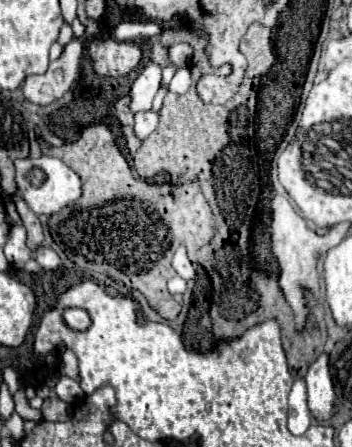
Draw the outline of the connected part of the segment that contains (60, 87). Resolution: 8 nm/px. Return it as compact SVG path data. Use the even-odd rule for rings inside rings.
M76 19L72 23L74 37L66 43L64 53L50 63L44 75L30 75L22 85L22 93L30 103L36 105L50 105L58 101L74 83L78 75L78 65L84 53L84 43L80 41L84 29L82 23Z

